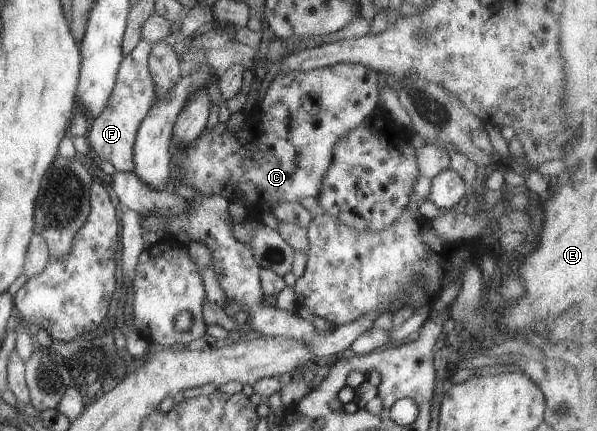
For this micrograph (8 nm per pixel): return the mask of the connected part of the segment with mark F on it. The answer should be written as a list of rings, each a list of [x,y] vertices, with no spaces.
[[[142,39],[127,55],[122,56],[116,73],[116,82],[106,103],[105,109],[99,114],[87,131],[87,143],[101,160],[106,160],[113,165],[115,171],[125,173],[134,172],[132,160],[134,139],[149,111],[152,101],[156,96],[151,76],[148,72],[148,53],[151,46]]]

